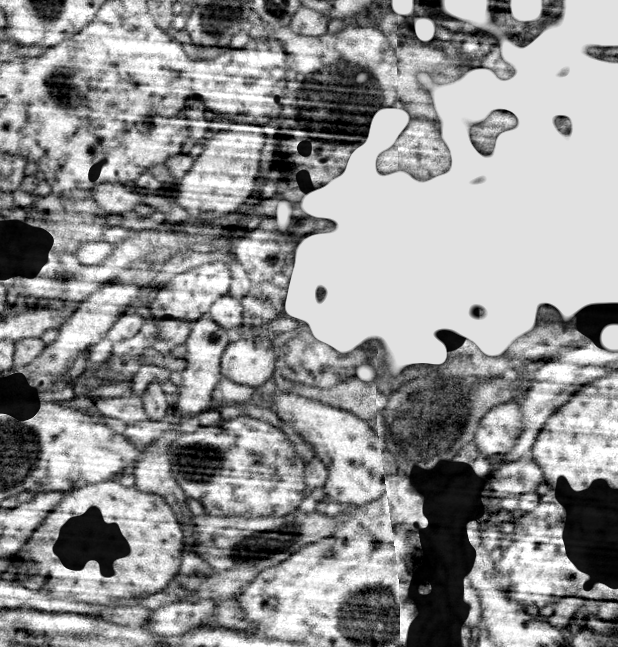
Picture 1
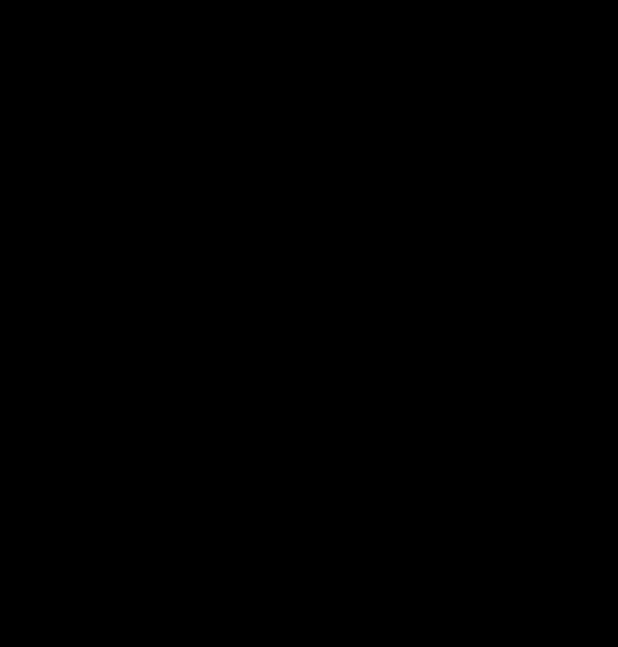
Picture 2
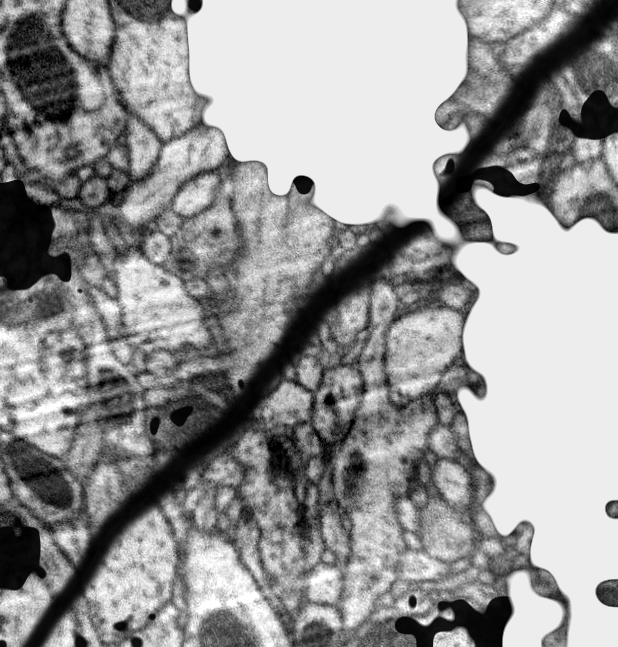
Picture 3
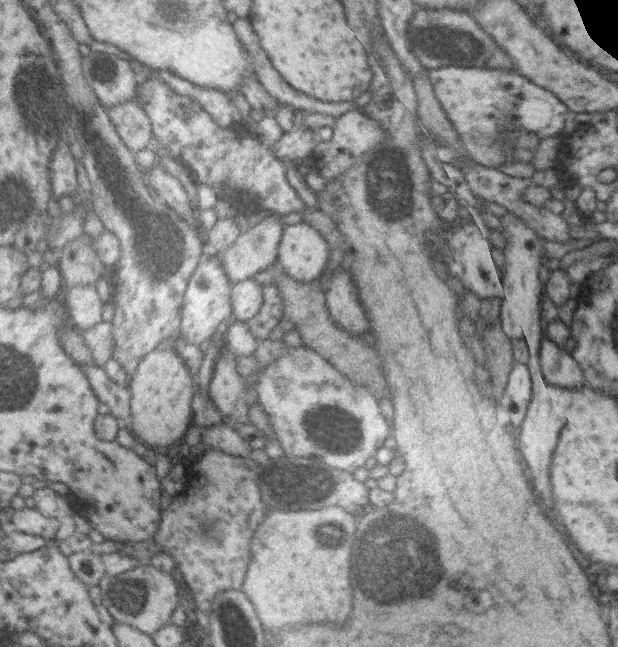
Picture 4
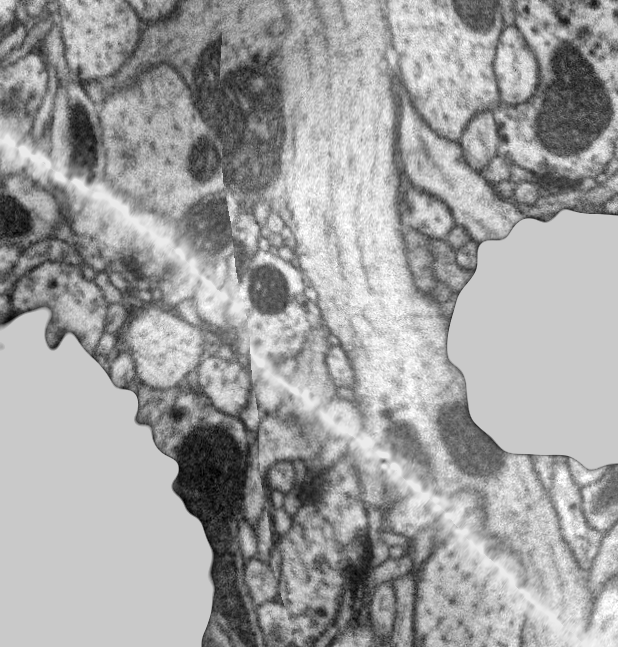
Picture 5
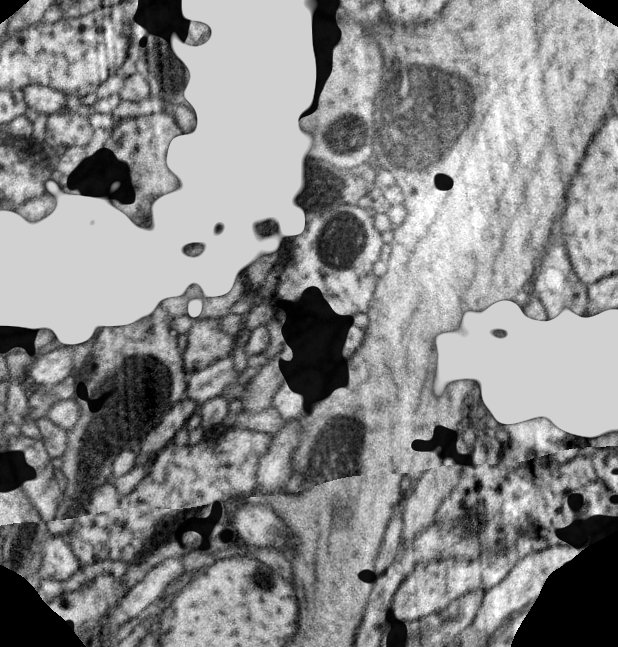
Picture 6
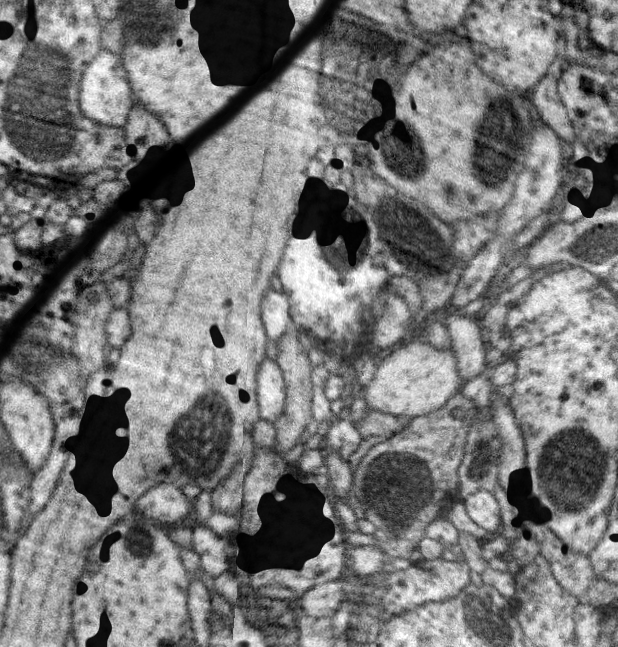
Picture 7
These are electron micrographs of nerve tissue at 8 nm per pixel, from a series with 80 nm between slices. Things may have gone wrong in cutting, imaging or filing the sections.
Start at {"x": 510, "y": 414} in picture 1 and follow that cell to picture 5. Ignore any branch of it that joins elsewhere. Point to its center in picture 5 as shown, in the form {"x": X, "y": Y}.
{"x": 415, "y": 212}

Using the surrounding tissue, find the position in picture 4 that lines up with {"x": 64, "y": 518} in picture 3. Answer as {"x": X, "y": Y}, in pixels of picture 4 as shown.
{"x": 401, "y": 15}

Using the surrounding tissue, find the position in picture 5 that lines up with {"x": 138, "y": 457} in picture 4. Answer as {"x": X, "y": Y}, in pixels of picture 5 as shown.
{"x": 105, "y": 325}

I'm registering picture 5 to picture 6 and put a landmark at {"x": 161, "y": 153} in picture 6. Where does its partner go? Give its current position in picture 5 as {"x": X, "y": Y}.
{"x": 59, "y": 292}

